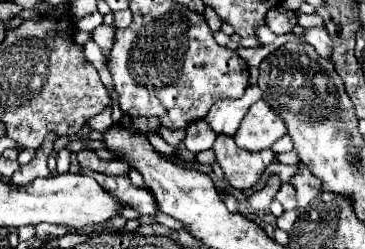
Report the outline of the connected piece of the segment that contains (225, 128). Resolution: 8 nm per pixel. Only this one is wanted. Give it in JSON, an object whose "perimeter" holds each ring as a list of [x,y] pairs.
{"perimeter":[[[249,86],[239,100],[217,100],[203,120],[209,124],[209,128],[215,134],[233,136],[243,116],[247,114],[247,108],[251,108],[251,104],[255,104],[260,99],[259,86]]]}

